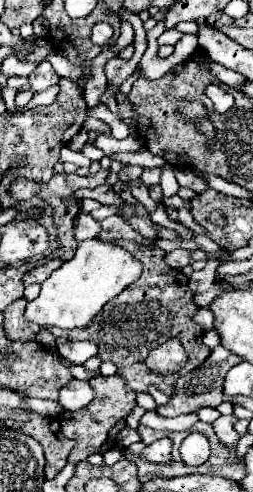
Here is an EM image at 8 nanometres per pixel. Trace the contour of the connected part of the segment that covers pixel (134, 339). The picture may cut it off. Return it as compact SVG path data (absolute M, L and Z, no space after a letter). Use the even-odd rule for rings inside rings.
M122 240L118 244L122 248L126 248L130 254L134 254L144 264L144 272L142 272L140 280L136 284L132 284L132 288L126 288L126 292L122 292L114 300L110 300L110 304L106 304L102 308L102 312L98 316L94 316L90 326L66 330L60 336L66 336L70 342L90 340L90 342L98 344L98 348L100 348L98 356L102 360L112 360L118 366L118 374L136 392L146 392L146 388L150 384L156 384L164 394L170 394L176 376L198 368L212 352L202 342L204 330L192 320L192 316L198 312L198 306L194 304L194 294L188 290L188 278L182 272L172 270L164 262L164 254L166 254L164 250L148 248L148 246L144 246L140 250L138 244L128 242L128 240ZM170 338L180 338L182 346L188 352L188 362L176 374L158 376L156 372L150 372L146 368L146 356L150 350L154 350L156 346L164 344Z

